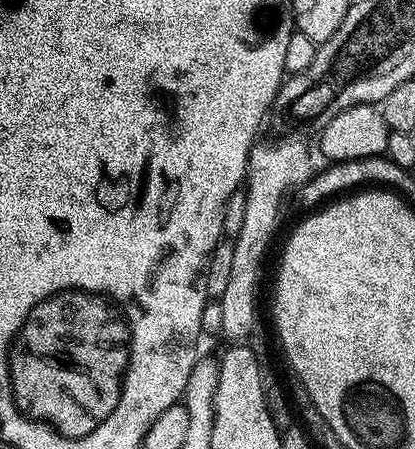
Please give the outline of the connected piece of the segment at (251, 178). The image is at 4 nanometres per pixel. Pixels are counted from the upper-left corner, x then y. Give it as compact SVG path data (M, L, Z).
M278 138L275 142L255 141L250 149L250 165L244 179L246 207L244 224L233 239L232 273L228 275L228 288L221 298L224 312L222 334L230 340L246 340L254 326L254 313L258 310L258 277L262 274L262 257L274 238L278 226L278 209L286 190L297 191L316 173L315 151L305 146L298 138Z

